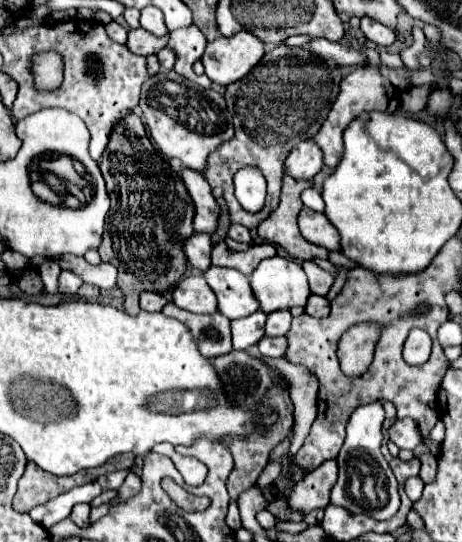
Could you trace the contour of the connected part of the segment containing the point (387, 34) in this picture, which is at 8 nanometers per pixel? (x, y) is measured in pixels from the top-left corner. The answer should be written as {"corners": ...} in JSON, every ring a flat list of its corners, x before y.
{"corners":[[369,17,361,19,361,31,369,41,377,43,379,47,389,47,395,41,395,35,397,35,395,29,387,27,387,25,383,25,375,19,369,19]]}

